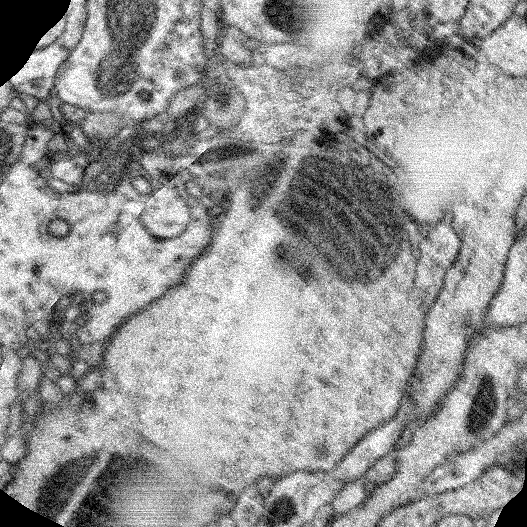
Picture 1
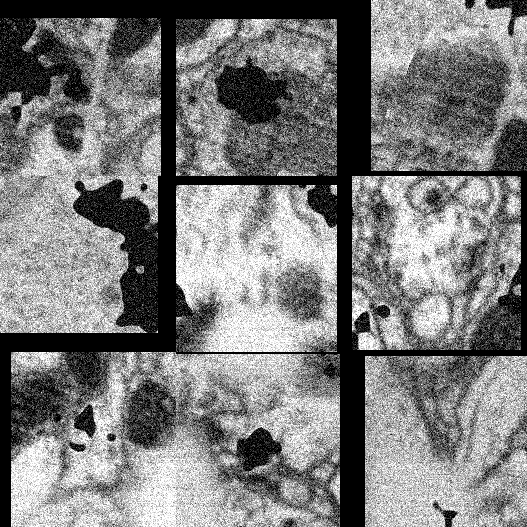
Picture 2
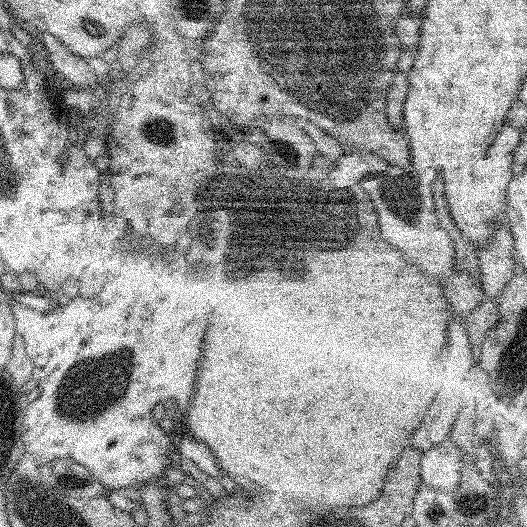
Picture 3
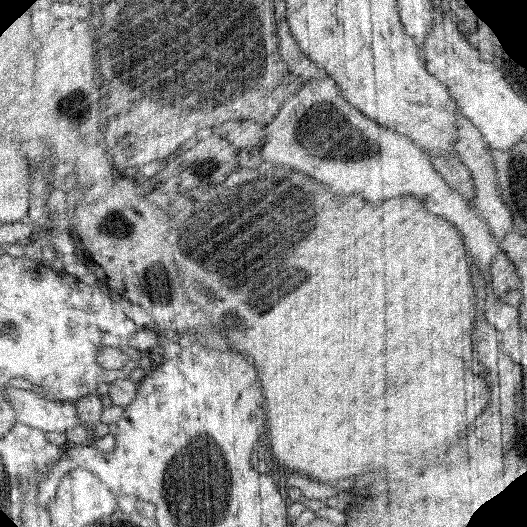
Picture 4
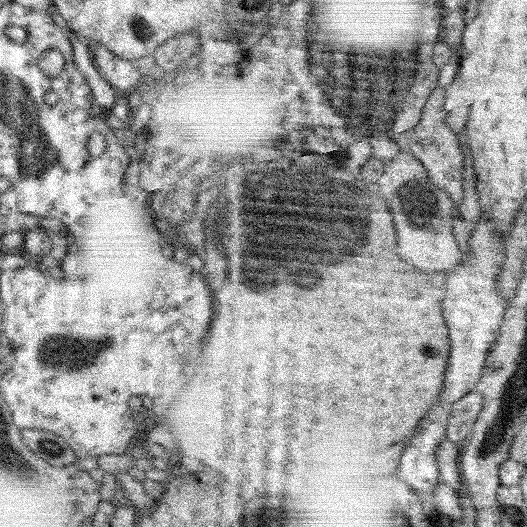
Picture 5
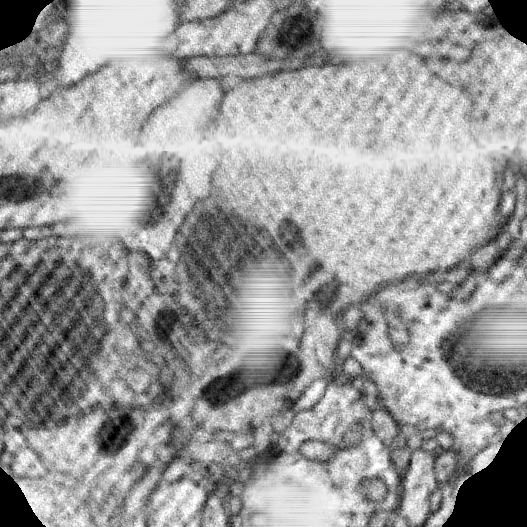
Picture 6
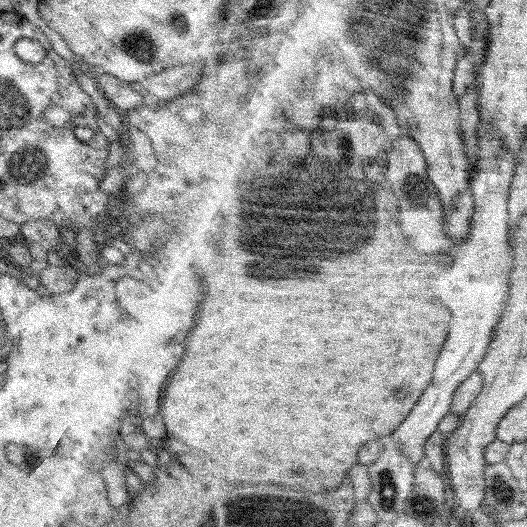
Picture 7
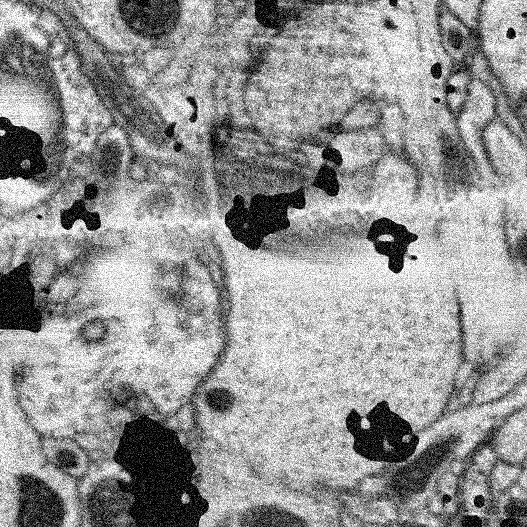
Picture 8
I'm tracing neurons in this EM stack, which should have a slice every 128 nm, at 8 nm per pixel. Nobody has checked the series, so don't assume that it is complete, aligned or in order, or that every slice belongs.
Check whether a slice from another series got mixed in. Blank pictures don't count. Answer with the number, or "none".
none

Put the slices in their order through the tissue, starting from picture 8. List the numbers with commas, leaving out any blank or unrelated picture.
8, 1, 7, 5, 3, 4, 6, 2

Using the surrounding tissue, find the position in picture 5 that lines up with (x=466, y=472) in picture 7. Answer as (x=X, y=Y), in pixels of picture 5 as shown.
(x=481, y=491)

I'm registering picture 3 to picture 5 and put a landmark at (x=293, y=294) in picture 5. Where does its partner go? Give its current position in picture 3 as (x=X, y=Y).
(x=285, y=277)

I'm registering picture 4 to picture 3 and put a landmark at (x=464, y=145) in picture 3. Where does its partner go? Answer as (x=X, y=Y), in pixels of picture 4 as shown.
(x=373, y=27)

